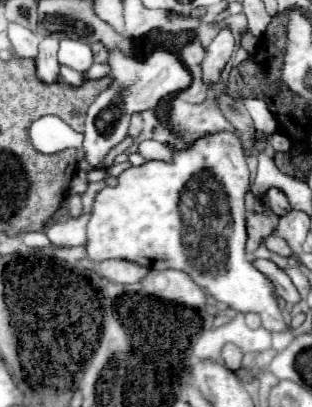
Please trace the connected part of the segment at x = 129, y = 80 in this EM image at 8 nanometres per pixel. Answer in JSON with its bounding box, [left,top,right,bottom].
[83,48,191,170]

